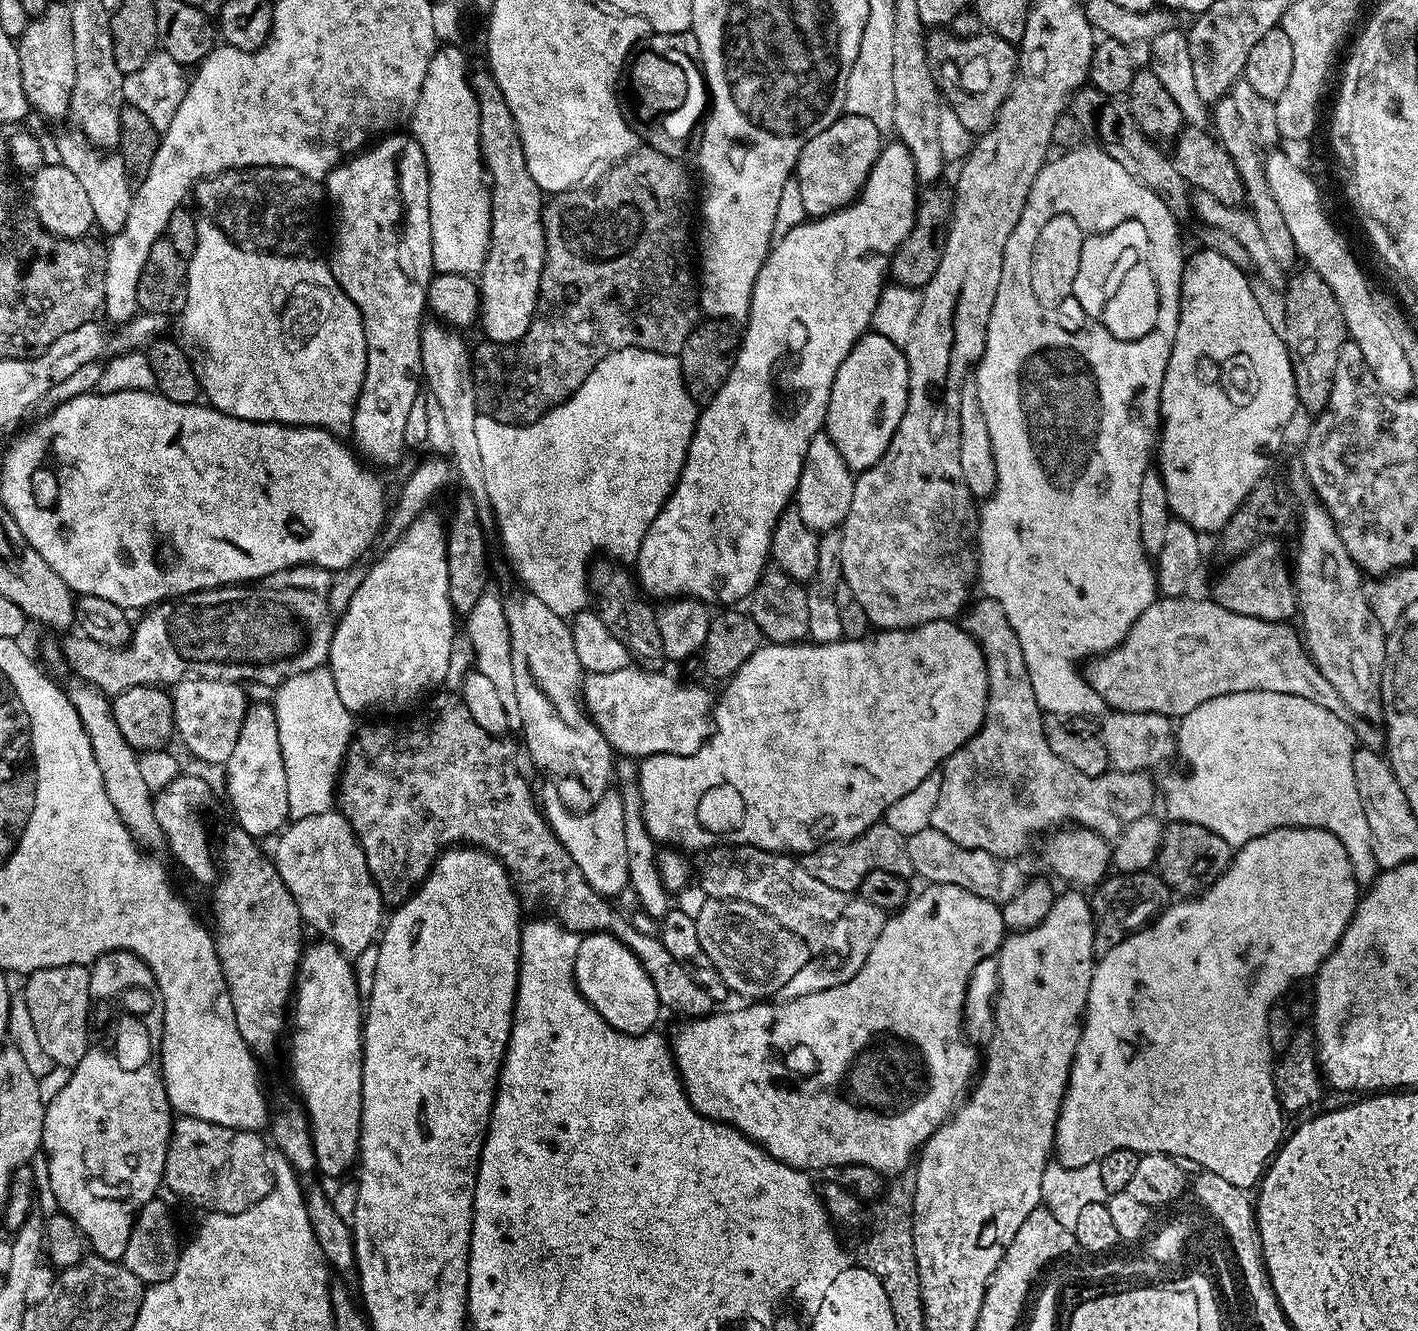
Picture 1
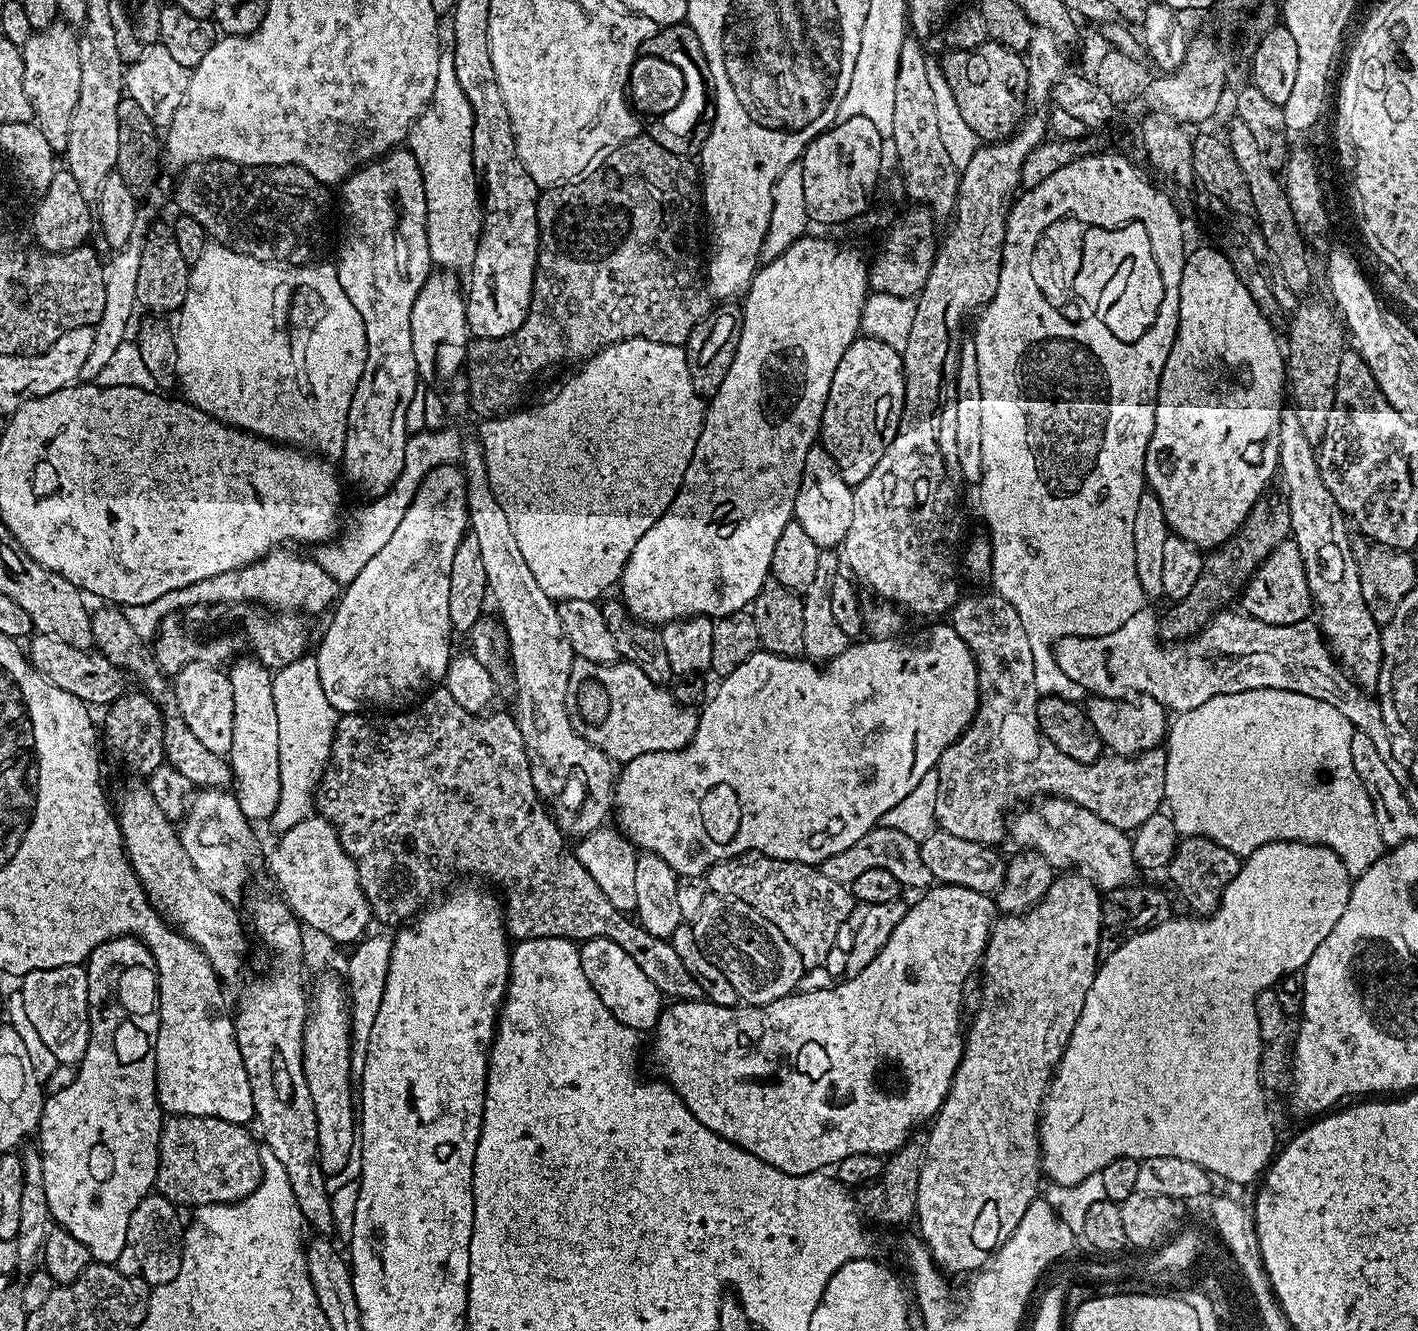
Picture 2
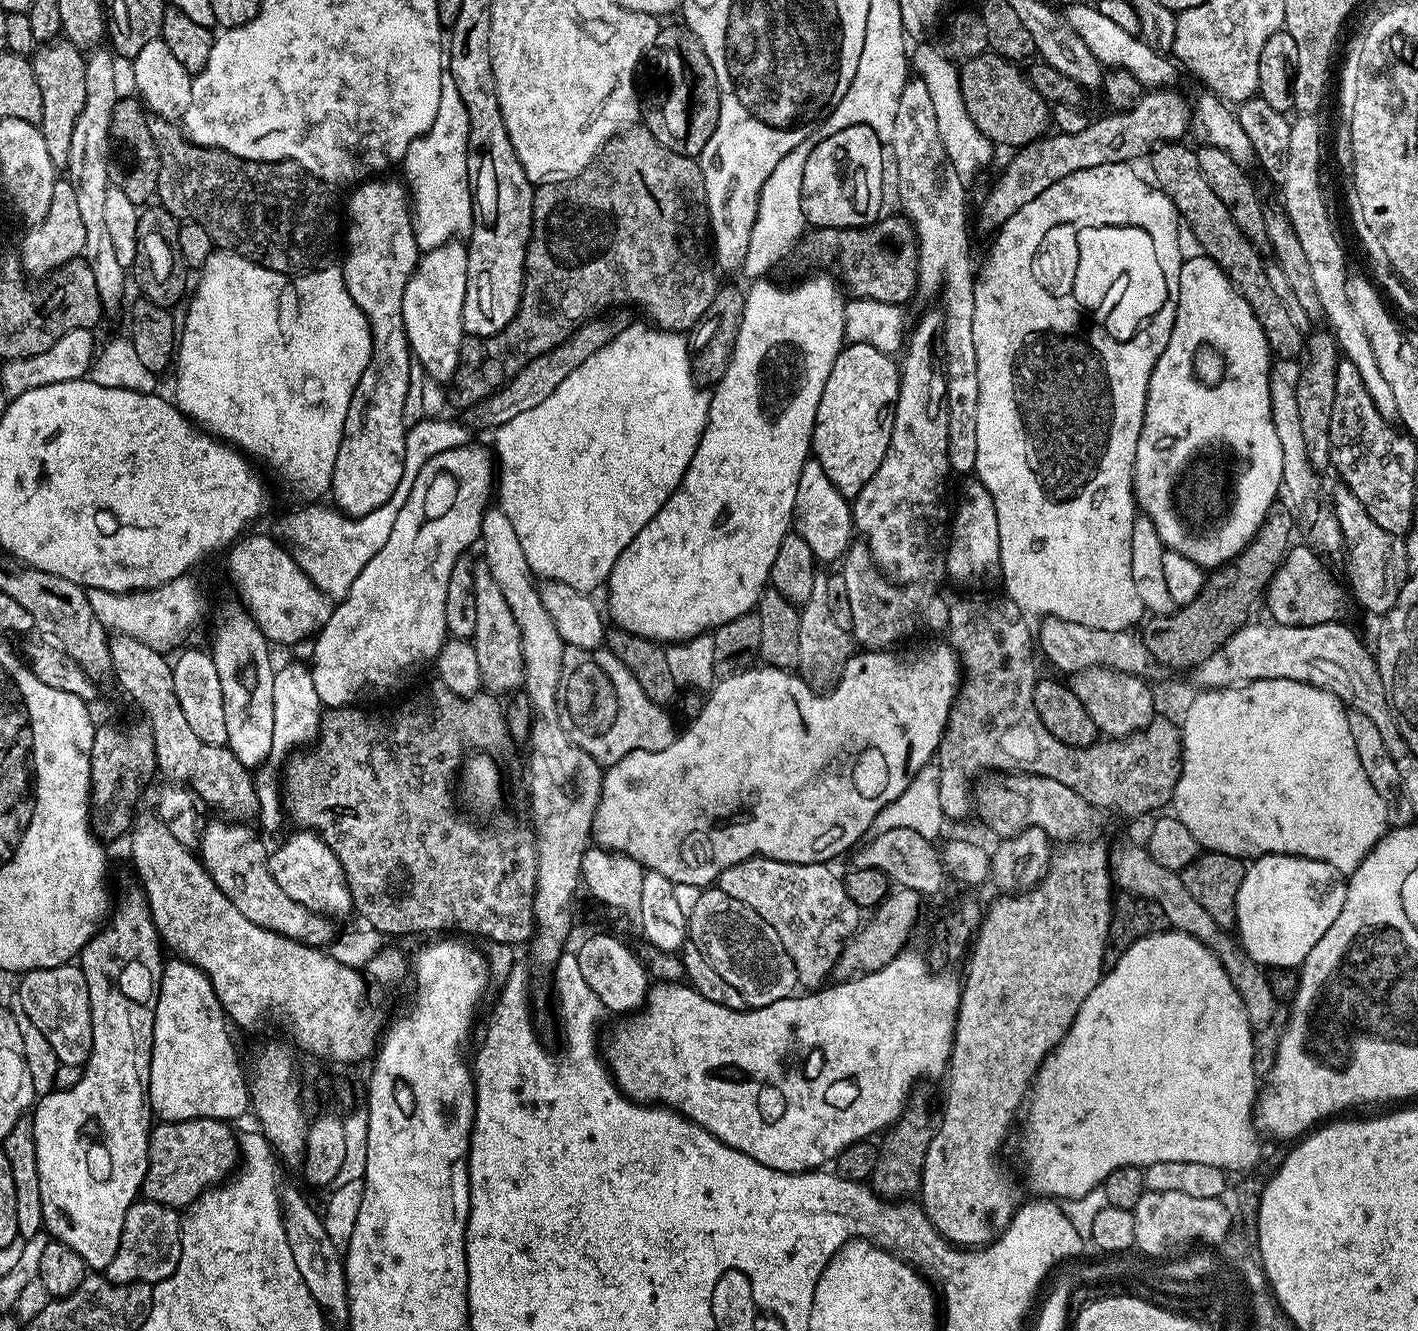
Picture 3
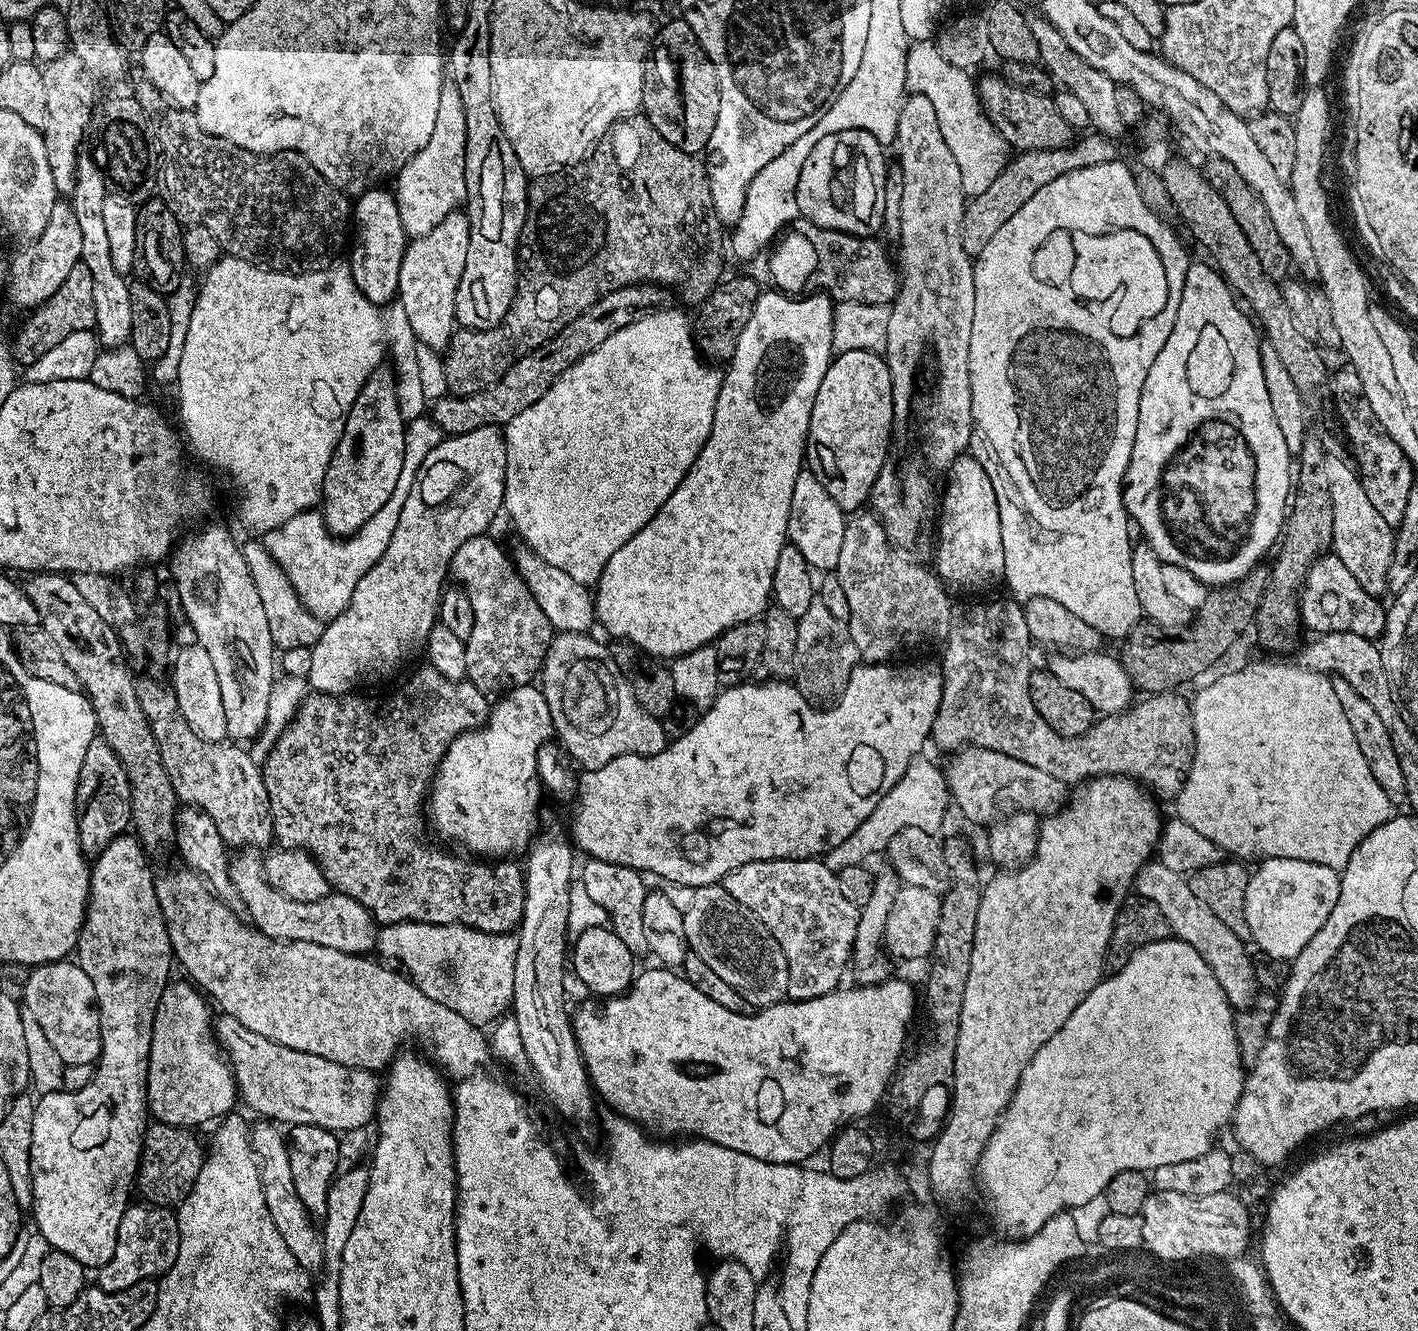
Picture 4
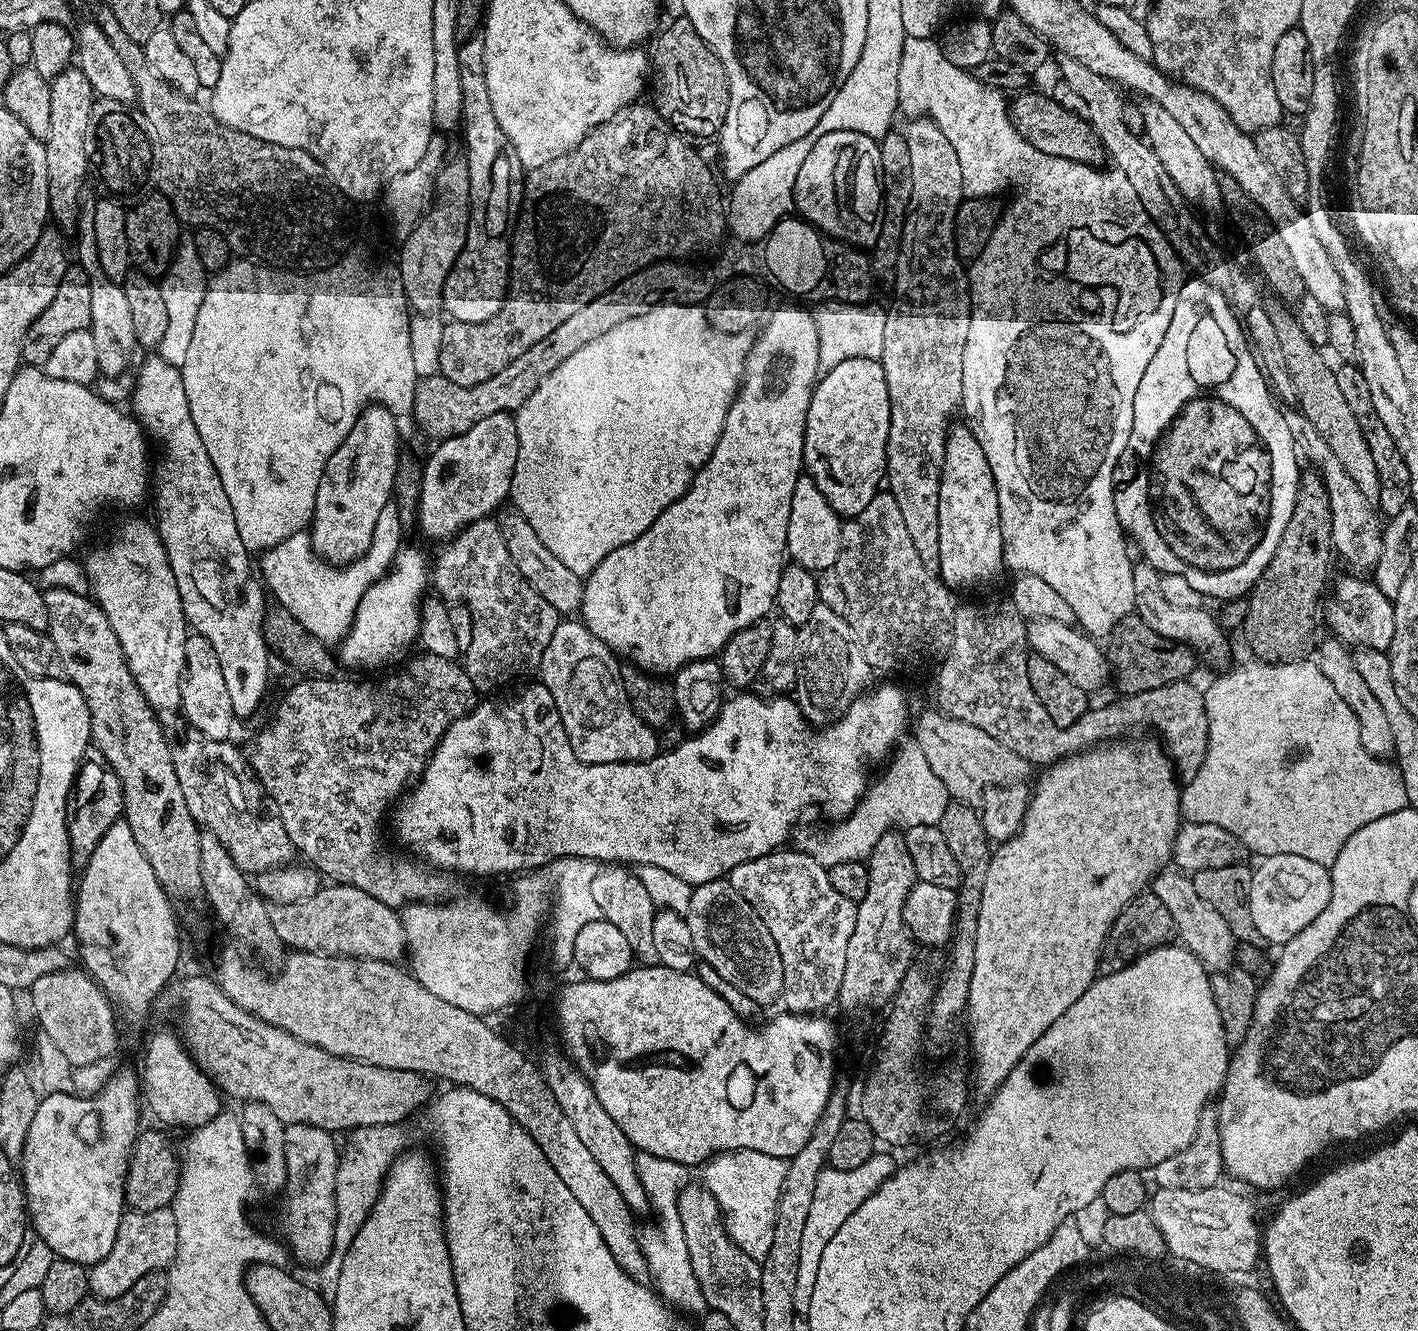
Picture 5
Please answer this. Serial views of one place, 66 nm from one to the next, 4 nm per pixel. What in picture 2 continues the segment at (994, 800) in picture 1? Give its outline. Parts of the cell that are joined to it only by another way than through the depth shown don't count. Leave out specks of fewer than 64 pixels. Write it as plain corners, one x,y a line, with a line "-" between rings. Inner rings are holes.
995,592
989,593
981,601
967,596
957,600
948,620
976,660
980,701
970,726
945,750
935,766
934,770
938,774
938,802
934,802
937,825
943,831
954,834
954,838
996,846
1003,836
1005,839
1006,821
1017,807
1015,804
1019,800
1031,801
1047,794
1074,802
1126,833
1140,828
1146,818
1158,812
1159,803
1164,799
1167,766
1165,749
1157,746
1139,756
1104,754
1092,764
1083,764
1062,754
1039,728
1034,654
1030,654
1030,638
1026,638
1026,630
1023,629
1018,612
1006,598

